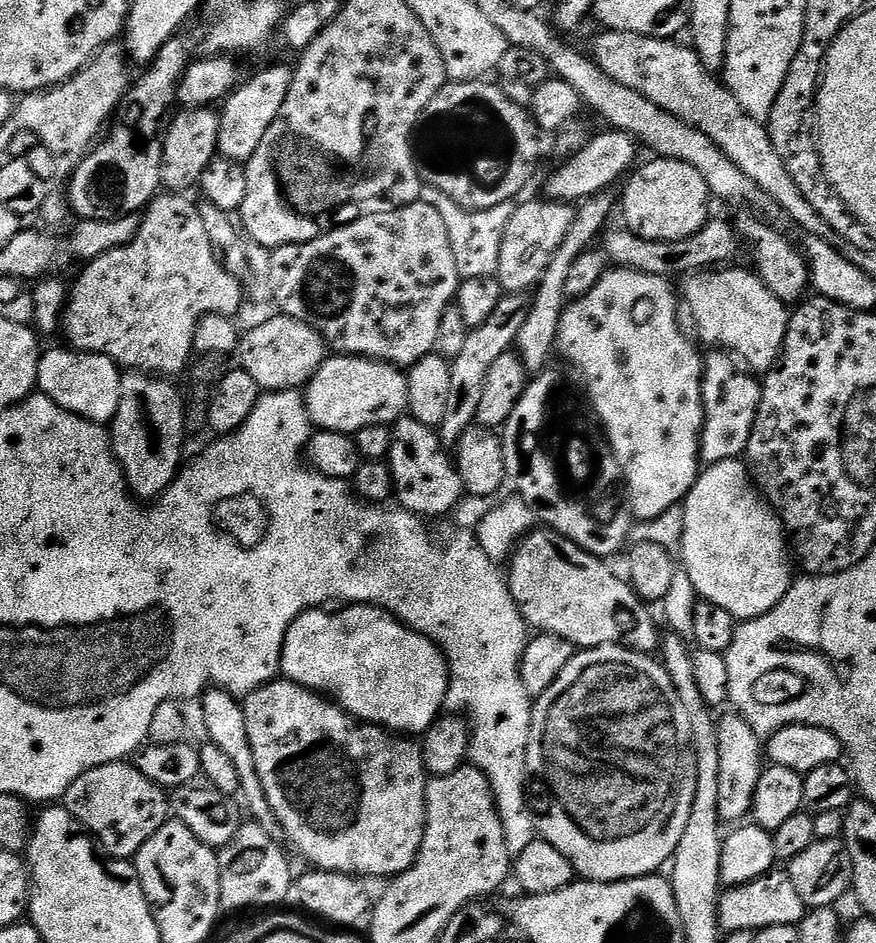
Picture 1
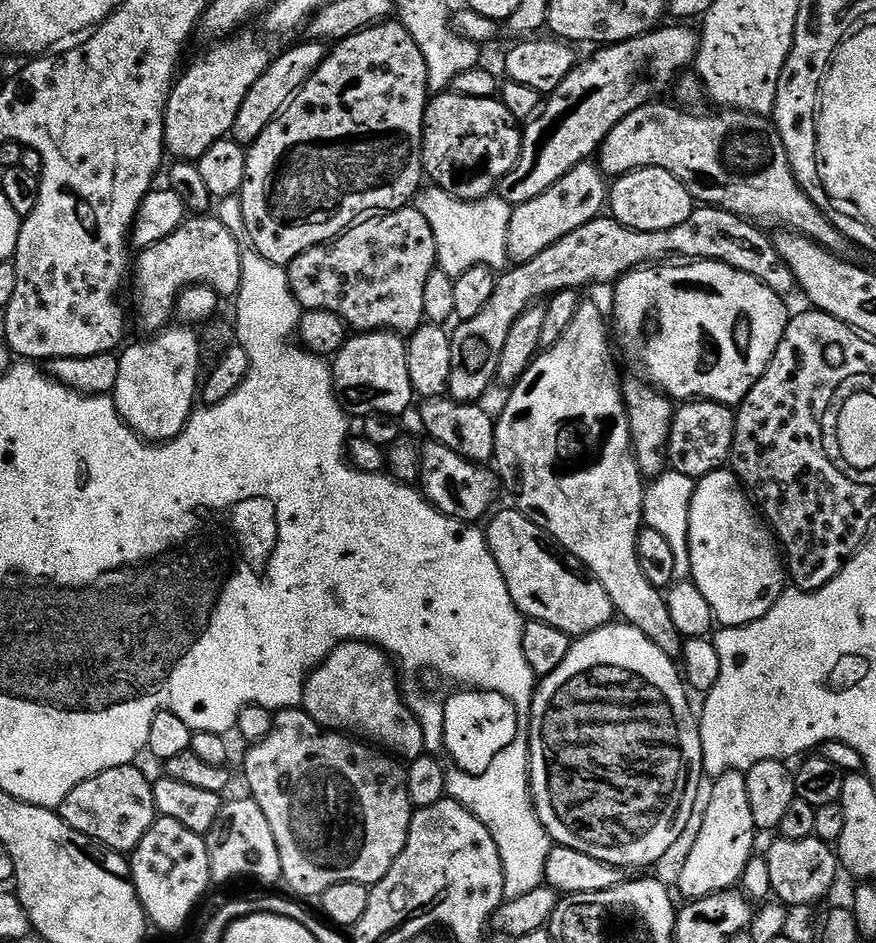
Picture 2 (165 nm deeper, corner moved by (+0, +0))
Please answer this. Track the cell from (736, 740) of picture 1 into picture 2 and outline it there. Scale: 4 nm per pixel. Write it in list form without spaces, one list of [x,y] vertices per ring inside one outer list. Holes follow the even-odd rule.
[[[733,770],[715,777],[713,784],[716,785],[712,792],[709,791],[706,796],[709,806],[705,808],[702,830],[682,860],[685,864],[696,864],[696,894],[692,900],[735,889],[743,881],[746,866],[757,851],[758,829],[754,822],[754,810],[750,810],[747,775]]]

